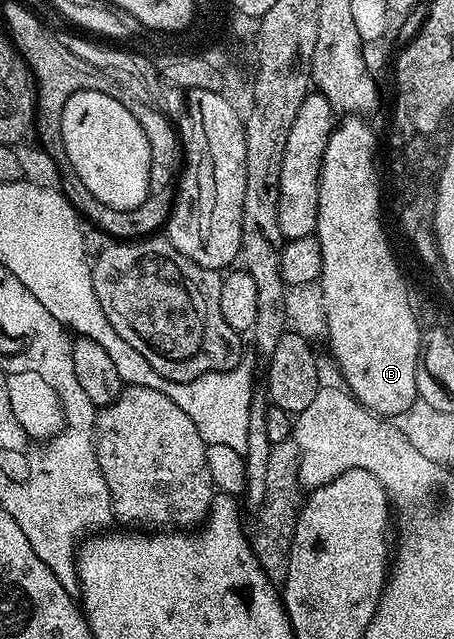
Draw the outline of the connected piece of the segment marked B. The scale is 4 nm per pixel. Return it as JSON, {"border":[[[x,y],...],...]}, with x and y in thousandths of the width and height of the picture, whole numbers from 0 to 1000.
{"border":[[[764,180],[756,188],[762,189],[738,199],[714,235],[700,286],[700,340],[692,355],[709,399],[705,443],[722,504],[718,532],[769,618],[782,620],[791,632],[826,651],[870,654],[899,643],[921,624],[916,573],[932,518],[910,496],[912,476],[894,452],[894,438],[850,377],[846,300],[837,293],[837,269],[833,275],[824,264],[824,207],[797,189],[804,186],[786,180]]]}

